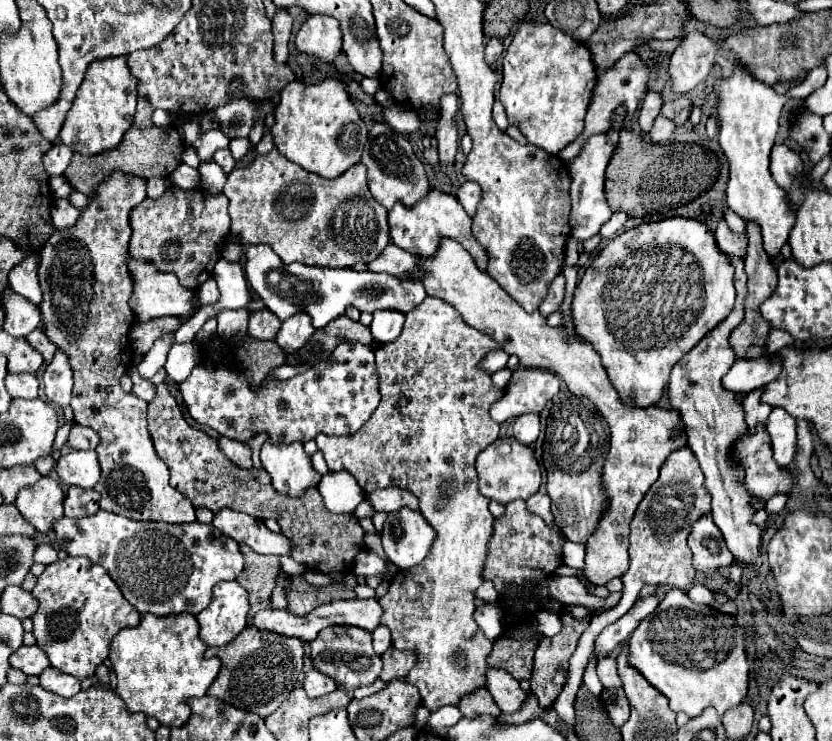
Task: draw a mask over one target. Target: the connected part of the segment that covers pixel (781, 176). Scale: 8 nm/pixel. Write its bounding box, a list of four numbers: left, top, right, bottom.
[770,144,802,188]

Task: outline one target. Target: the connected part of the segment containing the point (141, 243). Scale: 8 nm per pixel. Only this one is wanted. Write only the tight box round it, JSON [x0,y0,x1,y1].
[128,186,230,286]

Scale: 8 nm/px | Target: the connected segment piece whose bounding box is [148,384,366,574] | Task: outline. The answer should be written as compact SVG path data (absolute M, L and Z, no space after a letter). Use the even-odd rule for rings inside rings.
M158 384L154 400L148 404L148 430L154 440L158 456L170 468L170 484L184 494L196 508L204 506L218 512L230 506L236 512L250 514L260 520L276 520L282 534L292 540L290 558L306 570L322 574L342 574L352 570L356 556L364 550L364 530L354 514L332 514L324 508L322 496L316 488L308 490L302 498L288 498L274 492L268 472L264 468L242 470L230 462L218 448L218 440L208 436L198 426L184 420L176 398L166 384Z

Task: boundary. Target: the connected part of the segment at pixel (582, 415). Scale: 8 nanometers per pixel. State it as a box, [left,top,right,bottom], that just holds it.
[542,390,610,544]

